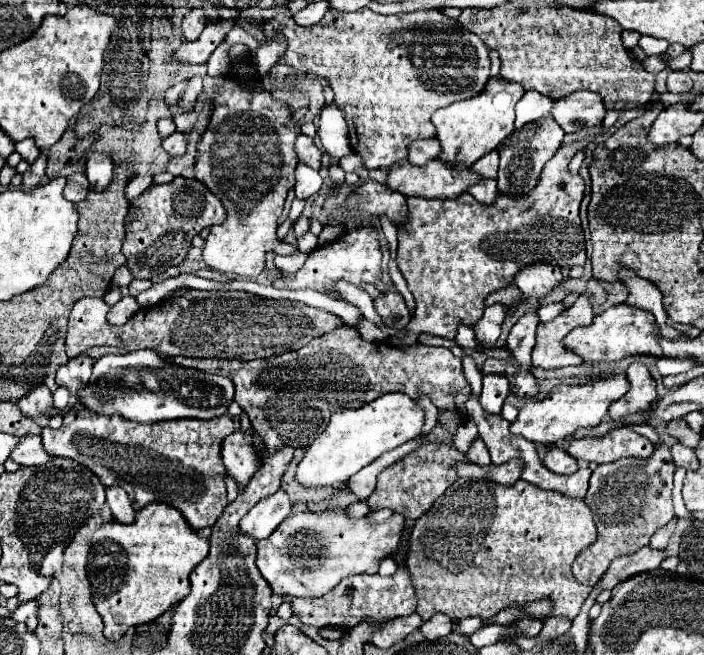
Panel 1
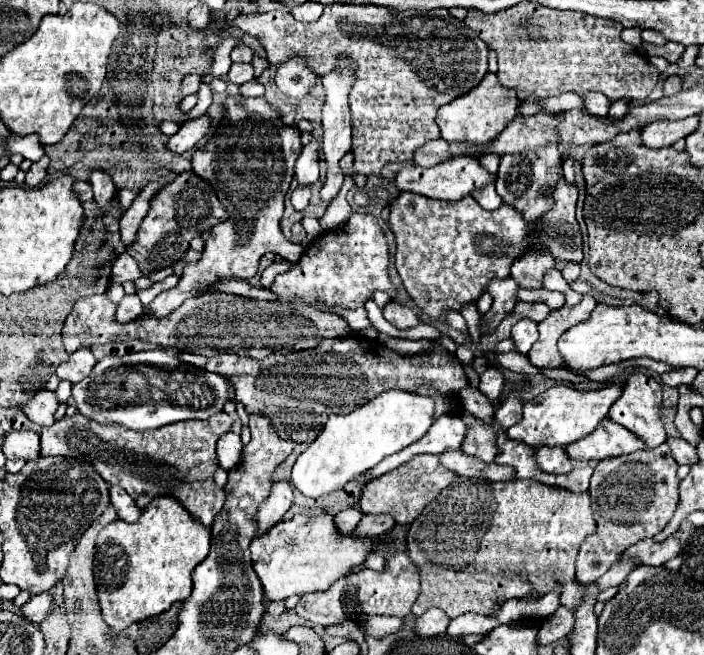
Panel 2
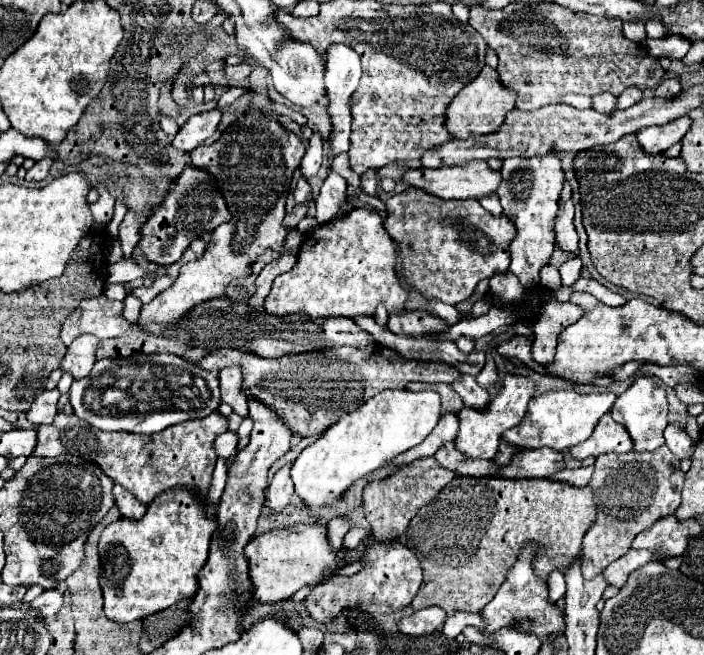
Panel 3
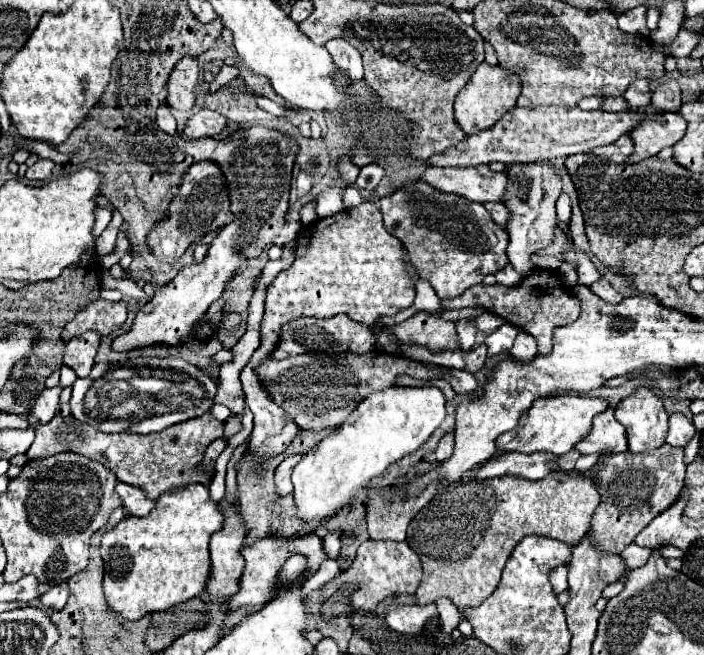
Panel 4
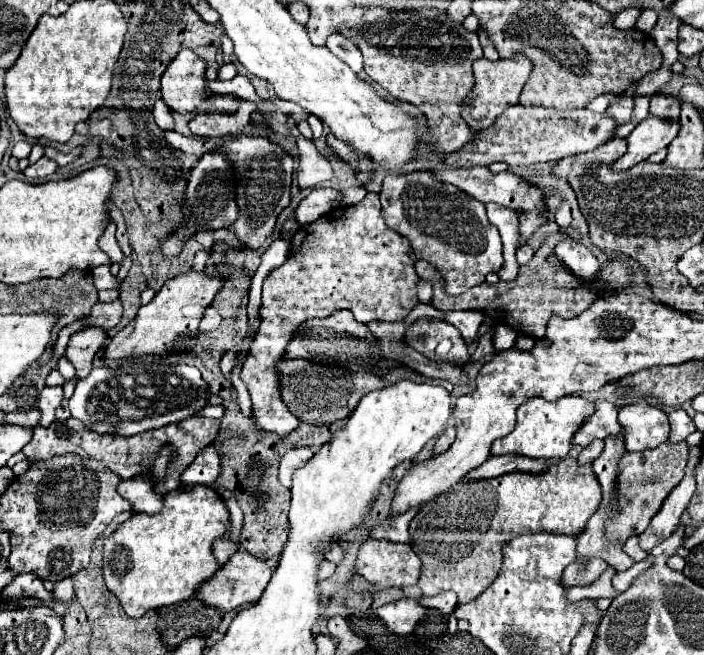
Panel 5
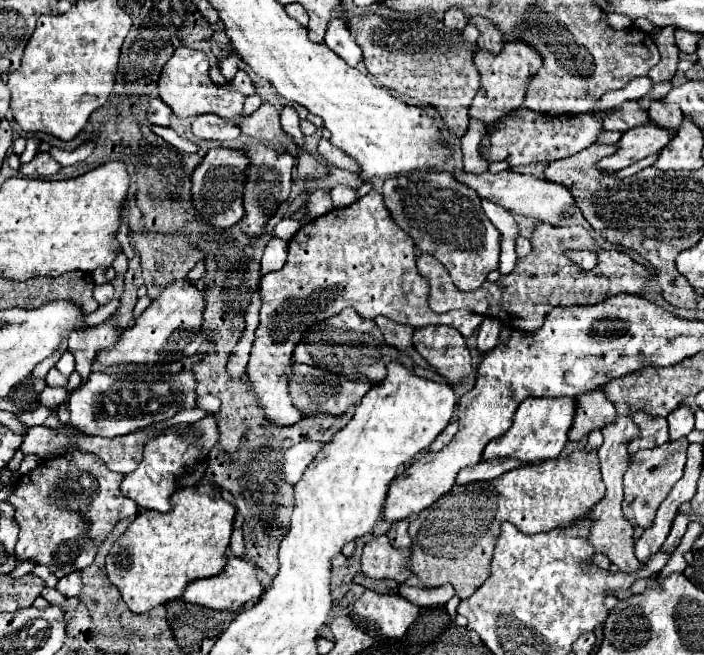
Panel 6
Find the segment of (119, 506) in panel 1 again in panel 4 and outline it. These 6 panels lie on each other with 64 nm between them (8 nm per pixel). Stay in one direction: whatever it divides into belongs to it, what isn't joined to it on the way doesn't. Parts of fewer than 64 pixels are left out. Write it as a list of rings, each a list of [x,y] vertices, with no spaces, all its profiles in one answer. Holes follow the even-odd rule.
[[[118,482],[118,484],[116,484],[116,492],[118,492],[118,496],[122,498],[124,508],[126,508],[132,516],[148,516],[148,512],[152,512],[152,508],[156,506],[156,500],[146,498],[146,494],[142,492],[142,488],[138,488],[138,486]]]

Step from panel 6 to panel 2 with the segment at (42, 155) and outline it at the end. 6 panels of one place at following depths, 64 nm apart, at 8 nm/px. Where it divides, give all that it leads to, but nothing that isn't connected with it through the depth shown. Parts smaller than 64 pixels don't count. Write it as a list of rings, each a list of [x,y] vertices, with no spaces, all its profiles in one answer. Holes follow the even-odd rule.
[[[42,156],[38,162],[34,162],[34,164],[30,166],[30,170],[26,172],[26,184],[28,184],[28,186],[38,186],[38,184],[46,178],[48,162],[50,162],[50,158],[48,158],[48,156]]]

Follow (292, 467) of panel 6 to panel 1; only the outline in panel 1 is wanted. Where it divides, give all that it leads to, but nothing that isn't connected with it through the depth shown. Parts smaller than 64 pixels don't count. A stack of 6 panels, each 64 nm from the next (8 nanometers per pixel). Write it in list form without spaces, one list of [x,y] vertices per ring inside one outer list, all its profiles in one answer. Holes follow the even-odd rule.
[[[278,488],[268,498],[262,498],[242,520],[240,520],[240,530],[244,534],[250,534],[256,540],[268,538],[276,526],[290,514],[290,498],[284,488]]]

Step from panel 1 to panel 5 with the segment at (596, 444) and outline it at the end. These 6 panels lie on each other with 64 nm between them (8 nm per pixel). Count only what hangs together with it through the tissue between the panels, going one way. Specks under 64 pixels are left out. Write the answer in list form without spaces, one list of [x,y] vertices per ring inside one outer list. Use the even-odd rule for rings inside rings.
[[[598,398],[594,400],[594,416],[590,416],[590,420],[586,420],[582,428],[578,428],[578,434],[574,434],[572,444],[588,446],[594,438],[606,438],[610,434],[618,434],[620,428],[622,426],[618,424],[618,408],[608,400]]]

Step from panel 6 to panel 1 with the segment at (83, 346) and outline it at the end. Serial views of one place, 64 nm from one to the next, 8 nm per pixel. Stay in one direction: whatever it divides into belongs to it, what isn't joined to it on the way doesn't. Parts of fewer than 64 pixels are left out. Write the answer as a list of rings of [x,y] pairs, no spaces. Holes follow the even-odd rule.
[[[80,354],[76,358],[70,358],[68,364],[60,366],[56,372],[56,382],[58,386],[66,386],[72,396],[78,394],[78,390],[90,380],[94,360],[86,354]]]

